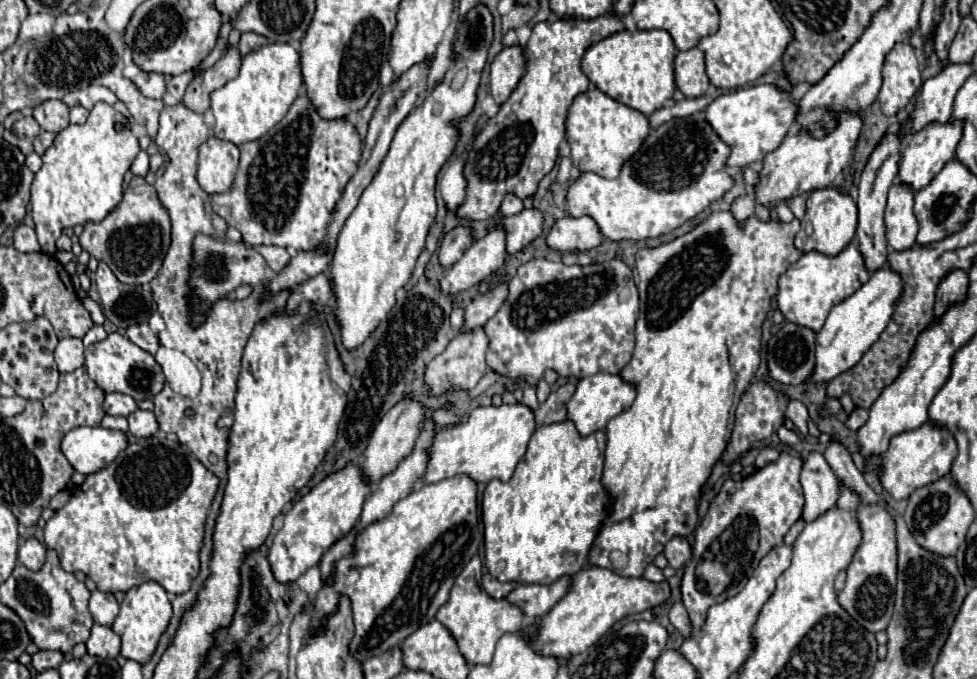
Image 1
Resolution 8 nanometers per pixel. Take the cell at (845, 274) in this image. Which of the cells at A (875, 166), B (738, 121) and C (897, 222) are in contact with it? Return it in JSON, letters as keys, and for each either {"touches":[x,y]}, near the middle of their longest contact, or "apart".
{"A":{"touches":[863,256]},"B":"apart","C":"apart"}

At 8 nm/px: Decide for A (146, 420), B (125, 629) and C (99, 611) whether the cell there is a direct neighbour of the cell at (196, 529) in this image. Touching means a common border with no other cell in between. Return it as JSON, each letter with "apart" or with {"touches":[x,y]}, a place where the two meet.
{"A":{"touches":[144,437]},"B":{"touches":[148,581]},"C":{"touches":[105,591]}}

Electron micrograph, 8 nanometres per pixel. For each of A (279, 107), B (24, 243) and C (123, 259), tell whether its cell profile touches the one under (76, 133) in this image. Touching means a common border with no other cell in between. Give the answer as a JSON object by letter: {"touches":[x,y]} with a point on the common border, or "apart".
{"A":"apart","B":{"touches":[37,239]},"C":{"touches":[107,214]}}

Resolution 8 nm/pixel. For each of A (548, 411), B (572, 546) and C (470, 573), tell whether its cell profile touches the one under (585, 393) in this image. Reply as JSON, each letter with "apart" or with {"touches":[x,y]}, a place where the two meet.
{"A":{"touches":[569,399]},"B":{"touches":[579,432]},"C":"apart"}

